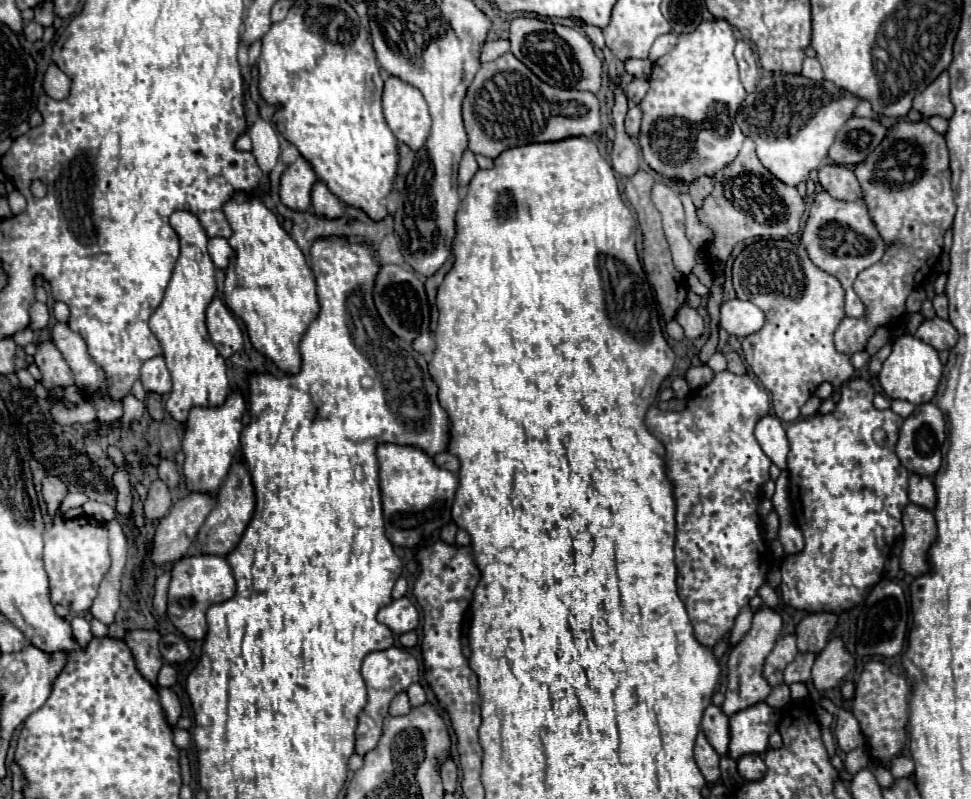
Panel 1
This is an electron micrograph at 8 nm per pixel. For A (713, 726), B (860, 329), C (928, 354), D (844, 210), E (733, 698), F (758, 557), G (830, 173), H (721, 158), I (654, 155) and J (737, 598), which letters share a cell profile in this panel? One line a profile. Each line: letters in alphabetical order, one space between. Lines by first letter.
A
B
C
D
E
F J
G
H I

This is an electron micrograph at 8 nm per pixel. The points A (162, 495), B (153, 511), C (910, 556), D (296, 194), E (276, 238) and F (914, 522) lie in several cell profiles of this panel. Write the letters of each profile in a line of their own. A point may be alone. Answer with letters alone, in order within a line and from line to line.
A B
C F
D
E

